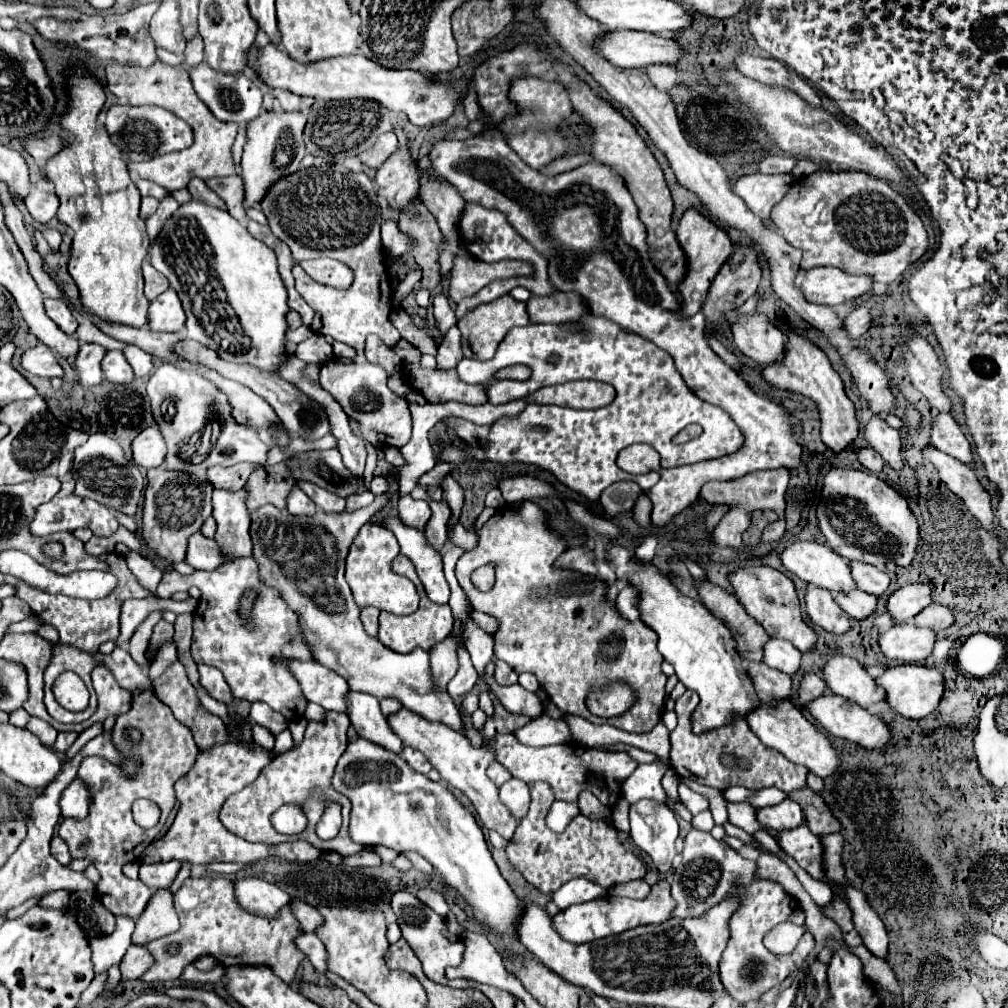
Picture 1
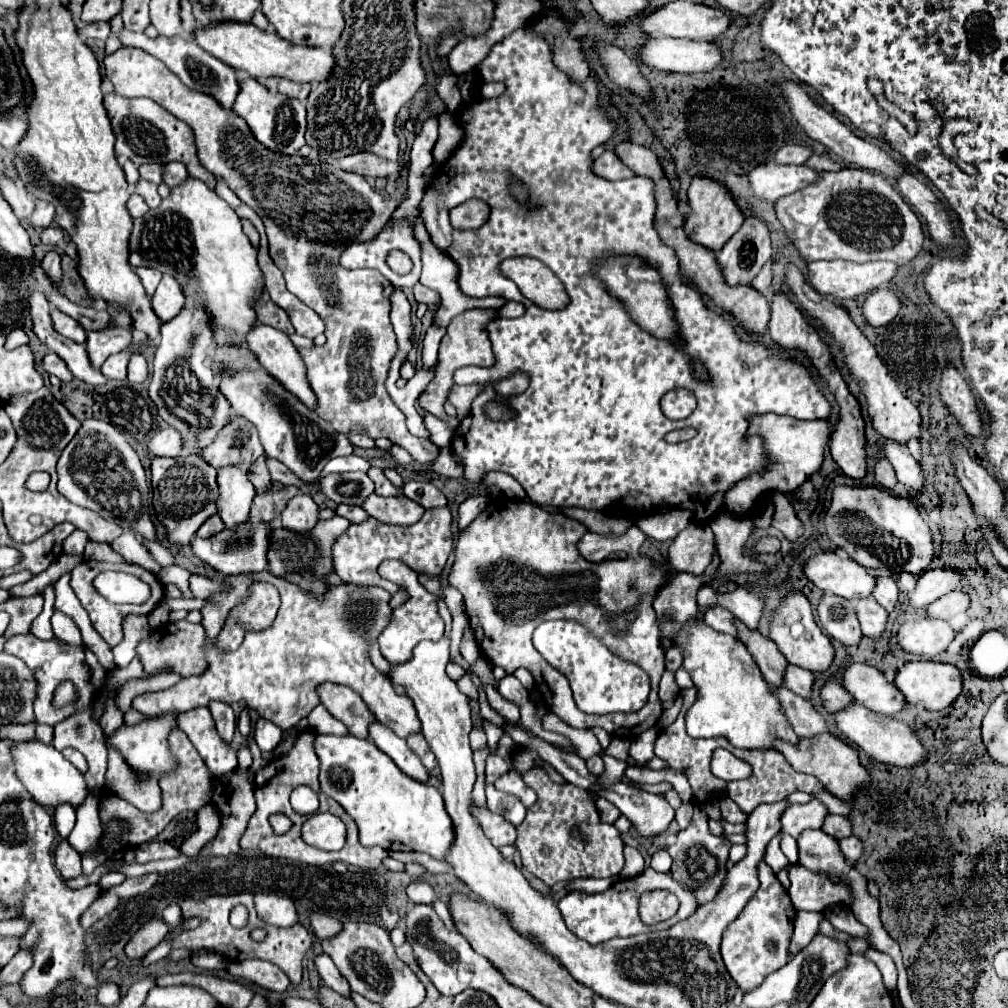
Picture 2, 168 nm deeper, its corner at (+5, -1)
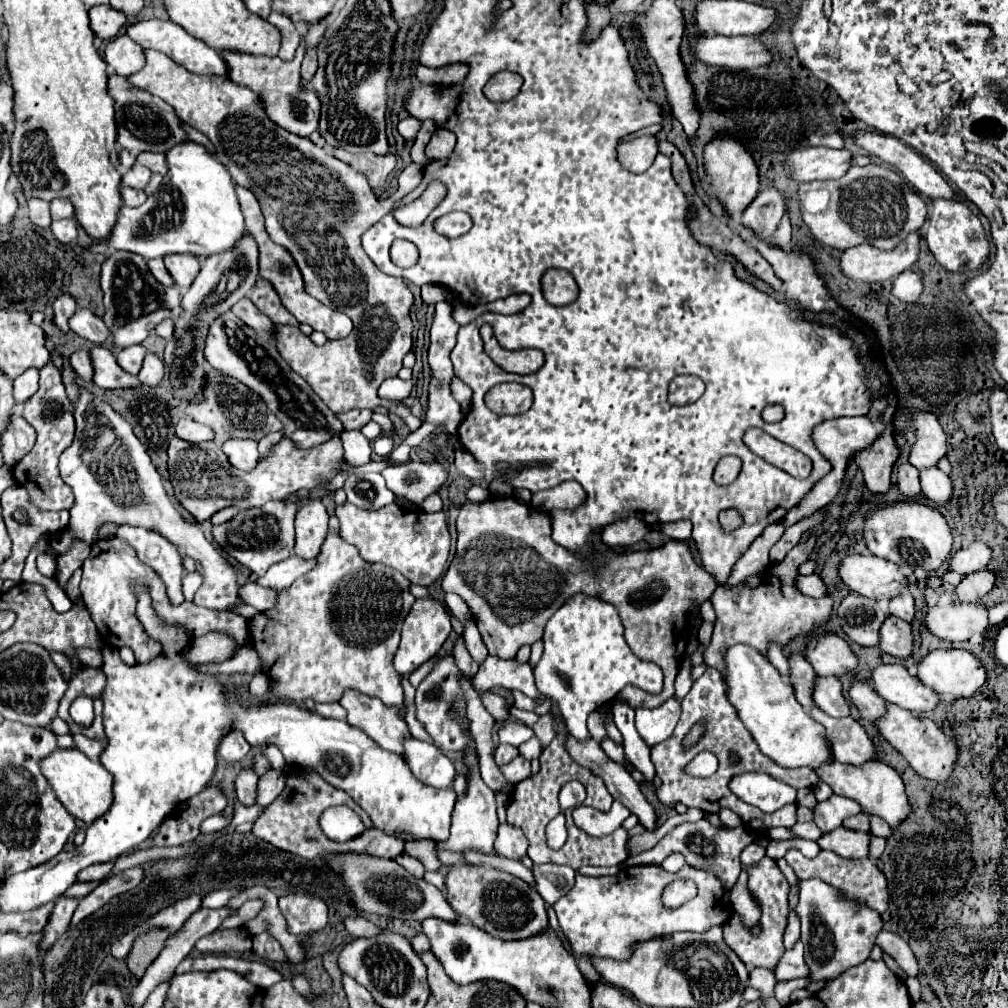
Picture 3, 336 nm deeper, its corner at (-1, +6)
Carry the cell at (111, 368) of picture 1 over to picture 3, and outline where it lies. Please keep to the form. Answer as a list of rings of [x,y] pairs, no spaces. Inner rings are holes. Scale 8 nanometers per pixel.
[[[132,345],[132,347],[122,349],[116,359],[118,359],[118,365],[120,365],[124,371],[128,371],[130,375],[138,375],[140,365],[142,365],[146,353],[148,353],[146,347],[142,347],[142,345]]]

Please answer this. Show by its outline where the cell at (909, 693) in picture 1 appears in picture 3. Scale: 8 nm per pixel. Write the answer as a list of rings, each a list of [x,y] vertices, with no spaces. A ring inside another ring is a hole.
[[[936,649],[922,659],[916,677],[938,693],[970,697],[986,683],[986,669],[966,649]]]

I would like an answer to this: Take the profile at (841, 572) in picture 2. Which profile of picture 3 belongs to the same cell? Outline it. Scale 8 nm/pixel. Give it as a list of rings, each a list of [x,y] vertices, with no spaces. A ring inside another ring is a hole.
[[[850,555],[840,565],[840,579],[858,595],[892,599],[908,591],[908,579],[892,561],[874,555]]]

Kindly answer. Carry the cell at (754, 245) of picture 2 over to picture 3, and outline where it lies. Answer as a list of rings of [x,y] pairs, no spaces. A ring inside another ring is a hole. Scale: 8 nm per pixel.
[[[768,185],[760,189],[756,199],[746,207],[742,215],[742,225],[754,229],[756,235],[766,239],[774,235],[784,211],[786,211],[784,195],[776,187]]]

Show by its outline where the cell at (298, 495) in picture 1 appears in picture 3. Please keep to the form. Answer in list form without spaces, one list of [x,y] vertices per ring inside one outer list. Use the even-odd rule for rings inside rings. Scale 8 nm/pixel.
[[[320,499],[302,503],[296,515],[296,547],[294,553],[302,559],[316,559],[328,533],[328,513]]]

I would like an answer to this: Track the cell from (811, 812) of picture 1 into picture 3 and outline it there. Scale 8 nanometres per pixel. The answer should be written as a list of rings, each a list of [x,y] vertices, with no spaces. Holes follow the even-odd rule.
[[[860,813],[856,817],[850,817],[844,821],[844,827],[854,829],[854,831],[870,831],[870,815],[868,813]]]

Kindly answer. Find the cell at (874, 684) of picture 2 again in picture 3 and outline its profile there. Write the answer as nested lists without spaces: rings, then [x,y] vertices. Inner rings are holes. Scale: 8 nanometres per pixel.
[[[880,665],[872,671],[874,691],[888,703],[894,703],[906,711],[926,713],[934,711],[940,703],[938,693],[928,689],[918,677],[910,675],[902,665]]]

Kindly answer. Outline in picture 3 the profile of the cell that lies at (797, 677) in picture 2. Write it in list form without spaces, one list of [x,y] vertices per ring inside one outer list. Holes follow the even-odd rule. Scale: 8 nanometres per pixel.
[[[816,677],[814,701],[830,717],[850,715],[850,705],[842,695],[842,683],[836,677]]]

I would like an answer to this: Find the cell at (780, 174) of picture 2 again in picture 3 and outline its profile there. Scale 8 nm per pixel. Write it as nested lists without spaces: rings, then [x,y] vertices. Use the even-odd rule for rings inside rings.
[[[808,147],[790,153],[786,171],[800,183],[840,179],[852,167],[852,153],[848,149]]]

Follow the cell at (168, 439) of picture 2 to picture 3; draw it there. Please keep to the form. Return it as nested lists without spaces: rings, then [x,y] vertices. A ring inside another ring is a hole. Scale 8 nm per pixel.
[[[190,417],[180,419],[180,423],[176,425],[176,435],[188,443],[202,443],[202,441],[212,441],[214,433],[212,429],[208,429],[206,425],[200,425],[196,421],[192,421]]]

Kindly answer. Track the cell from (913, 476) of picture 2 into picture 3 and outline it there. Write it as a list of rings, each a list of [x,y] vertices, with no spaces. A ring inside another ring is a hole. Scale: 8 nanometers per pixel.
[[[940,469],[920,471],[920,483],[926,499],[930,499],[932,503],[948,505],[948,501],[952,499],[952,481]]]

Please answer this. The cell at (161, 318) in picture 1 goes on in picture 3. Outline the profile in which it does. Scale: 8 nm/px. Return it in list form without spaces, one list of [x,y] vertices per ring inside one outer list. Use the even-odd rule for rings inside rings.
[[[172,253],[164,257],[164,265],[180,289],[188,289],[200,269],[200,261],[198,257],[192,257],[192,253]]]

